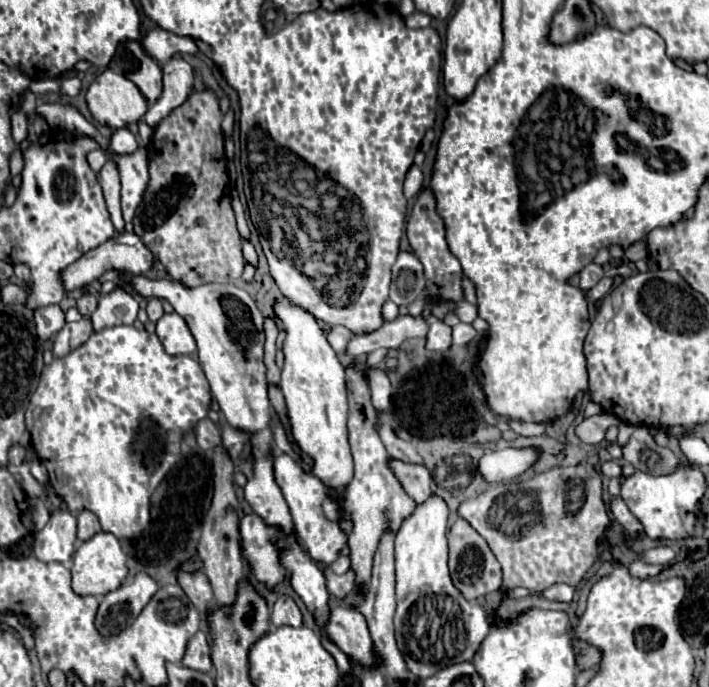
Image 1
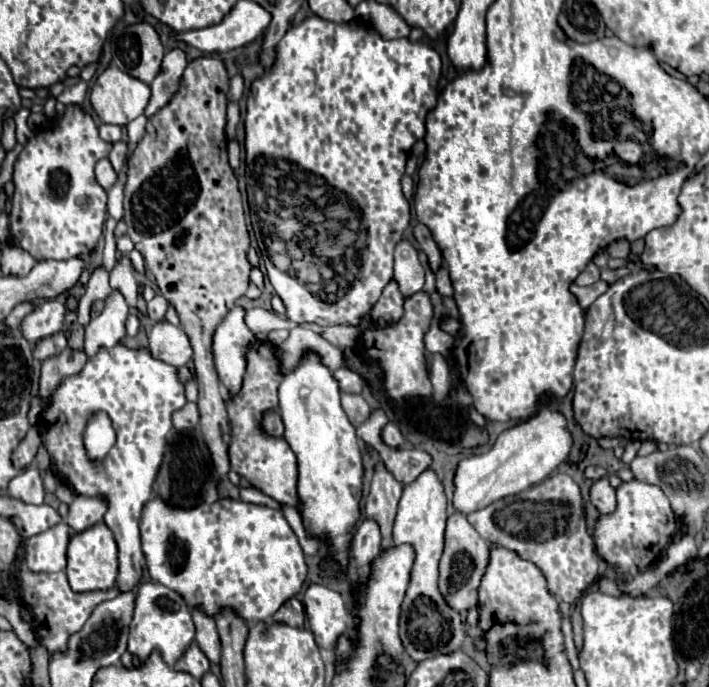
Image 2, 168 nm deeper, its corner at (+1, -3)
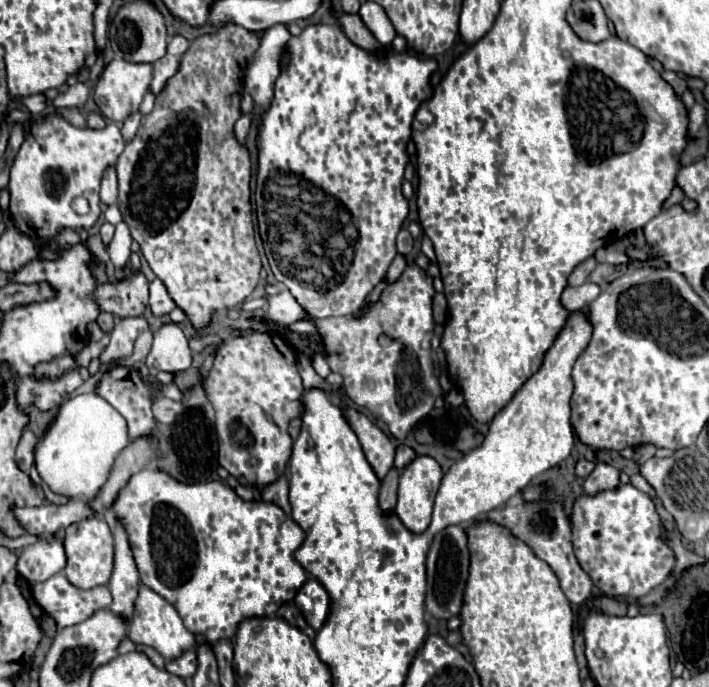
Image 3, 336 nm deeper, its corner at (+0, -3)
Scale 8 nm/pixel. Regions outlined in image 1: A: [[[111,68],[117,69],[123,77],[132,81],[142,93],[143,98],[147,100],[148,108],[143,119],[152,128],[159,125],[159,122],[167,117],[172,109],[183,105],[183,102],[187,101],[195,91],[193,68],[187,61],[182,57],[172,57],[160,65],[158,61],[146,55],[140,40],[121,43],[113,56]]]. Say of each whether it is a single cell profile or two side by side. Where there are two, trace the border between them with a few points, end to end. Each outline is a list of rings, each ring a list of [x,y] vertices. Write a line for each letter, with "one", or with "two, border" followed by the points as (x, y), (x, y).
A: two, border (161, 65), (162, 88), (158, 98), (153, 103), (148, 104)

